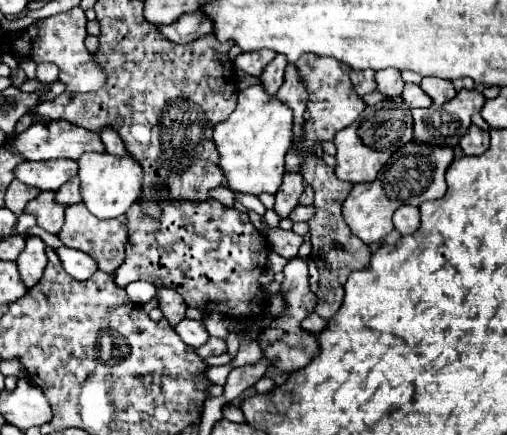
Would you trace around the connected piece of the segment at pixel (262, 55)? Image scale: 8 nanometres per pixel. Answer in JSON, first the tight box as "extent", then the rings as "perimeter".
{"extent":[236,49,276,77],"perimeter":[[[268,49],[256,51],[256,53],[240,53],[240,55],[236,57],[236,65],[238,65],[242,71],[246,71],[248,75],[258,77],[258,75],[264,71],[264,67],[266,67],[274,57],[276,57],[276,53],[274,53],[274,51],[268,51]]]}

